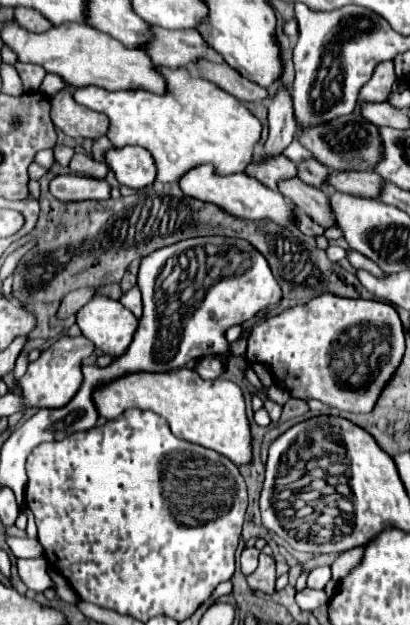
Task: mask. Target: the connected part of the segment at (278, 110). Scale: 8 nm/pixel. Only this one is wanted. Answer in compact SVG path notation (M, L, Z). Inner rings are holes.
M280 86L276 96L268 100L268 122L270 122L270 136L264 148L260 150L260 156L282 154L282 150L294 140L296 120L294 120L292 96L288 88Z

